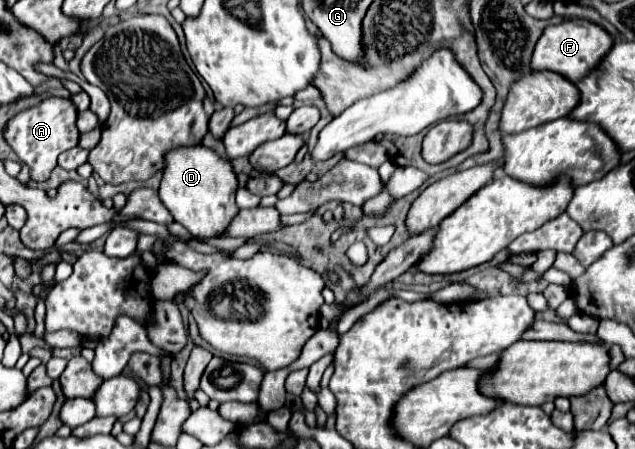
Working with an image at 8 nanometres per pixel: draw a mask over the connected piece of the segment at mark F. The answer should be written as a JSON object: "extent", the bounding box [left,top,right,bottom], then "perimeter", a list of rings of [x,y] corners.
{"extent":[532,19,614,81],"perimeter":[[[566,19],[544,29],[532,55],[532,69],[548,69],[568,77],[570,81],[580,81],[590,69],[596,69],[600,65],[612,45],[614,37],[602,25],[588,19]]]}

